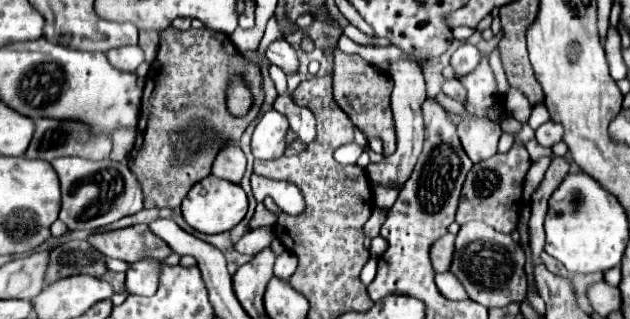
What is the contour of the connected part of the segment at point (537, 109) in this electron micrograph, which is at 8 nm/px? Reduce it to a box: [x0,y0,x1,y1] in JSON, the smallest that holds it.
[528,104,550,130]

